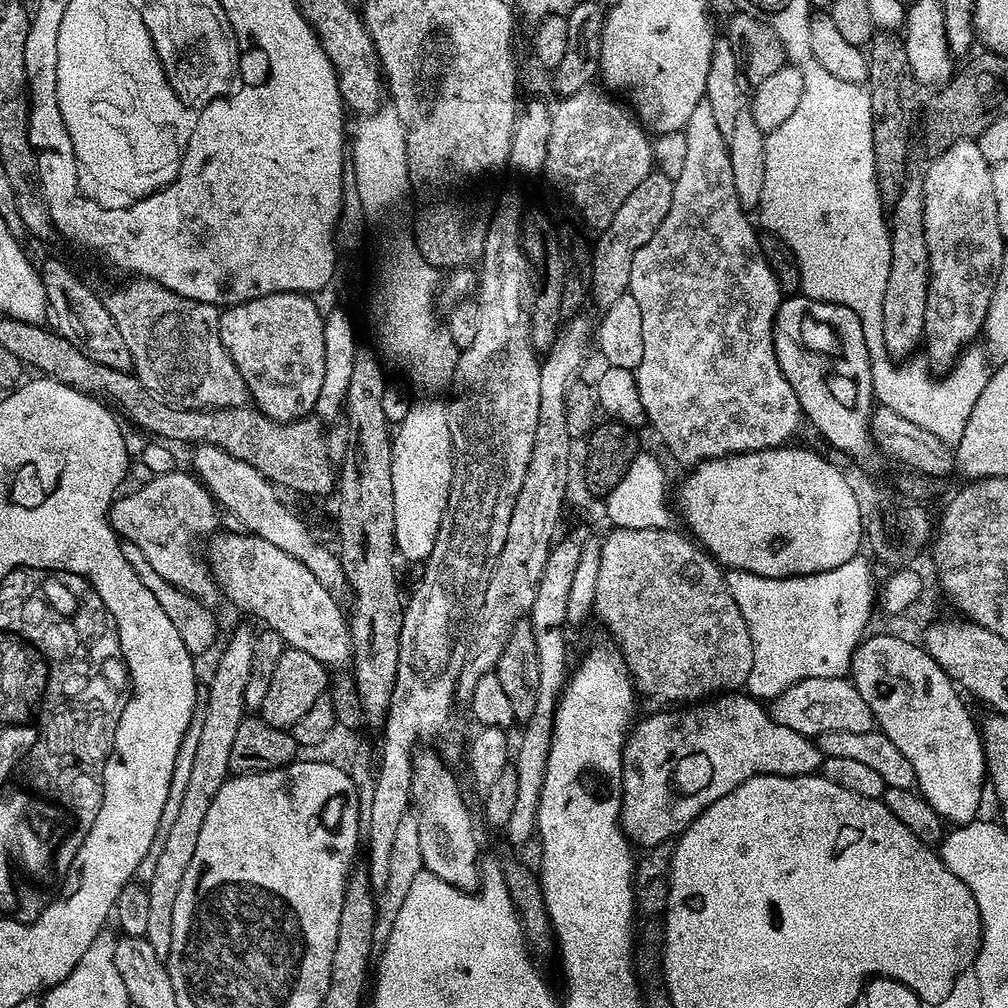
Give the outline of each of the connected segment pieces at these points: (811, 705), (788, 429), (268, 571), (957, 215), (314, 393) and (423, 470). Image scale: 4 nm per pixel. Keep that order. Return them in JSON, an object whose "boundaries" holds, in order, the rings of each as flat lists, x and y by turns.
{"boundaries":[[[843,676,799,680,771,701,770,711,772,720,778,722,778,726,787,726,789,730,809,738,821,736,830,730,850,730,850,734,866,734,877,727,870,706,866,706,866,698,858,694,851,679]],[[706,102,694,106,694,114,690,114,690,122,682,131,686,134,686,163,682,174,672,185,670,210,666,218,662,218,662,226,658,226,654,238,650,238,650,242,646,242,646,246,642,246,638,254,634,254,634,262,630,264,628,292,634,302,638,302,638,310,642,310,643,358,634,371,647,423,656,427,657,434,664,439,664,444,672,451,674,459,681,460,682,463,689,464,688,466,695,466,706,460,721,460,723,456,783,448,791,441,788,439,795,434,800,420,802,424,802,413,790,382,786,382,786,374,782,374,778,366,774,350,772,331,780,309,782,293,760,249,760,236,748,221,749,213,740,207,738,194,734,194,734,173,730,171,726,137,718,130,718,122,714,122,714,110,710,110]],[[220,530,207,541,208,571,222,596,265,620,263,623,273,628,287,647,314,654,314,658,329,669,343,669,352,659,352,639,345,609,344,612,340,609,340,600,322,586,298,558,278,550,262,537,239,531]],[[965,138,956,141,938,159,931,161,927,166,929,167,928,173,922,176,924,186,924,238,926,250,928,251,928,297,926,298,926,322,924,323,923,343,926,345,926,348,928,344,929,358,934,363,941,364,944,370,948,370,953,367,955,361,963,356,965,348,969,347,975,341,972,339,975,336,977,339,983,333,984,319,987,318,988,311,992,305,994,290,998,282,998,274,1002,270,1002,266,1006,263,1006,256,1004,256,1006,238,998,226,998,206,994,202,994,182,992,181,993,169,986,162,986,158,982,158,982,150,975,139]],[[275,292,225,307,220,313,220,341,230,354,256,411,285,424,311,416,325,377,324,317,311,295,302,292]],[[417,399,410,406,410,414,395,429,392,438,392,485,394,486,394,534,396,551,408,560,427,561,434,550,438,530,442,526,444,511,452,485,452,439,446,422,447,407,436,400]]]}

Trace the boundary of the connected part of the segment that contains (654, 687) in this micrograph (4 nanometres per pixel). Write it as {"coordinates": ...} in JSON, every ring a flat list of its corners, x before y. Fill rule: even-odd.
{"coordinates":[[672,526,662,529,613,527,612,533,603,538,595,619,600,619,612,635,611,643,624,660,633,685,643,695,645,692,660,700,700,702,717,694,735,693,747,685,750,666,754,666,754,646,746,618,742,618,742,610,738,610,738,602,734,602,726,586,721,565,683,531,674,529]]}

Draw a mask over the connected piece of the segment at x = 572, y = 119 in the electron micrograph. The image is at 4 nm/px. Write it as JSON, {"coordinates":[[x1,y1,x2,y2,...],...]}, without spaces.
{"coordinates":[[589,86,555,101,542,173,543,179,548,179,549,190,564,203,565,210,593,234,605,232,626,198,654,171,649,133,623,103,597,88]]}

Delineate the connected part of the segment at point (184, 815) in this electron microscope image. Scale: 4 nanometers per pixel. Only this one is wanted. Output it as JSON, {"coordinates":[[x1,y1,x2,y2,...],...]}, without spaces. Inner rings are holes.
{"coordinates":[[240,624,233,630,232,637,216,660,212,684,207,685,206,719,202,725,189,785,186,786,174,826,166,837,166,846,162,846,162,854,146,886,150,894,150,903,144,939,150,942,150,946,154,946,154,954,158,954,158,958,163,962,167,961,170,954,170,934,174,930,174,902,178,899,178,890,182,890,182,877,186,874,186,866,190,866,190,858,194,858,194,846,198,846,202,821,206,818,206,810,210,810,210,802,214,802,214,794,218,794,218,790,230,776,230,746,234,742,238,726,246,718,244,691,246,678,250,678,250,658,254,656,255,641,254,628,248,624]]}

